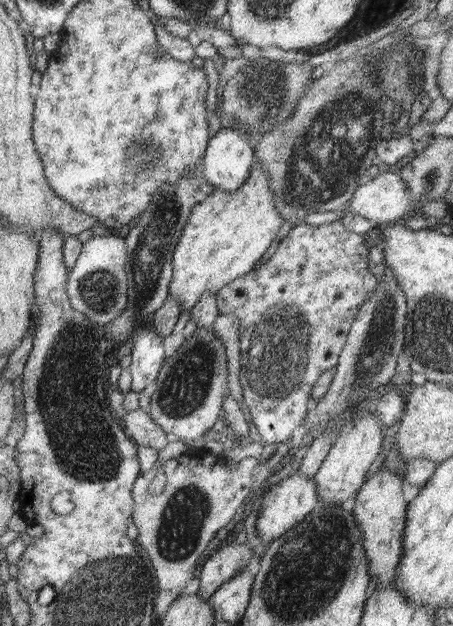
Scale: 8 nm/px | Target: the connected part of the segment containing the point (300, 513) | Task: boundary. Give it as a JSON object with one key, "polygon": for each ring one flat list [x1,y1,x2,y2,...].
{"polygon":[[296,472,279,484,272,486,261,500,260,510,255,520,256,532,265,545,283,536,288,529,300,523,318,505,319,497,313,476]]}

